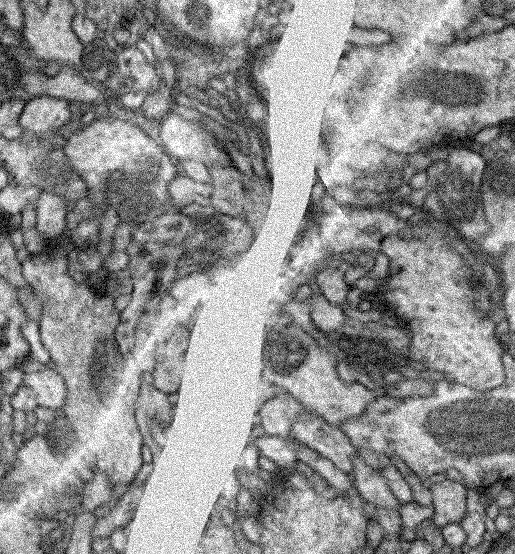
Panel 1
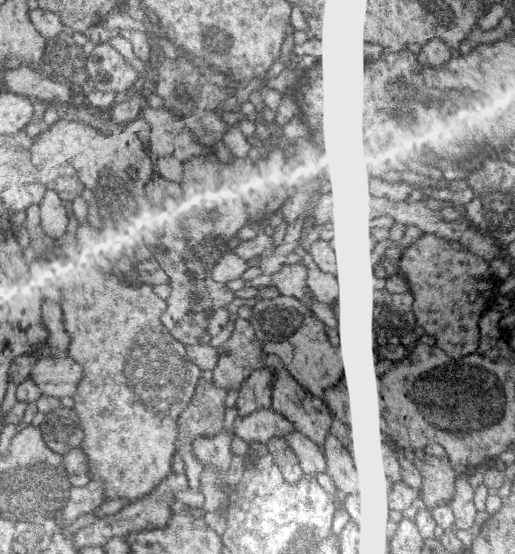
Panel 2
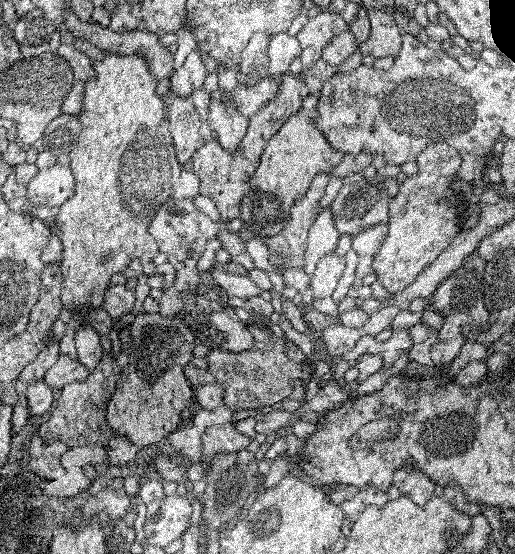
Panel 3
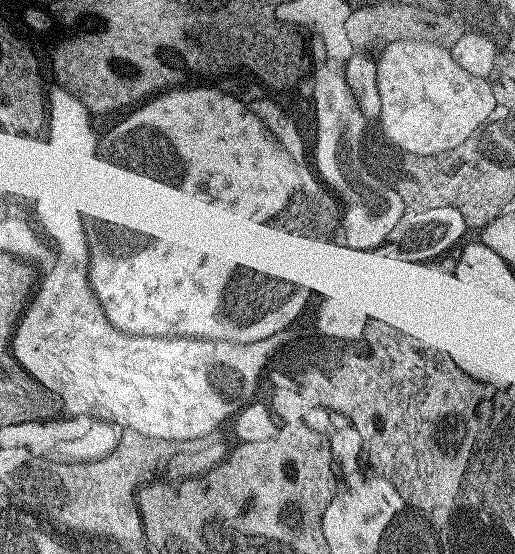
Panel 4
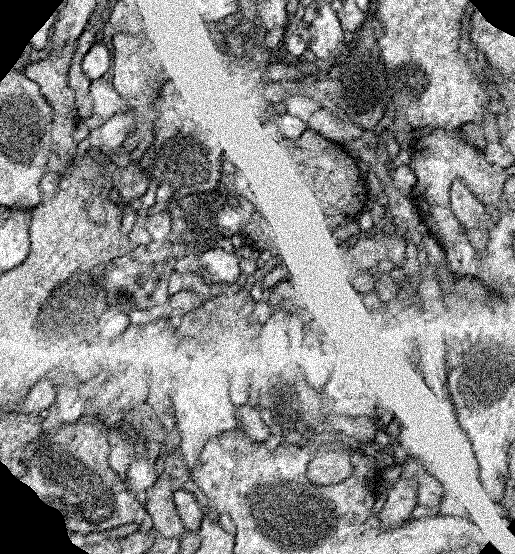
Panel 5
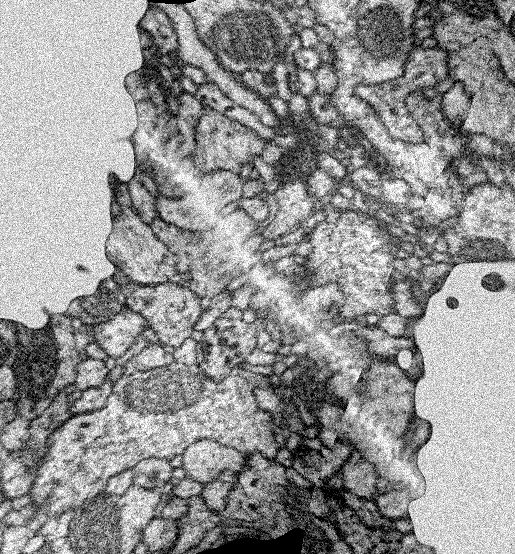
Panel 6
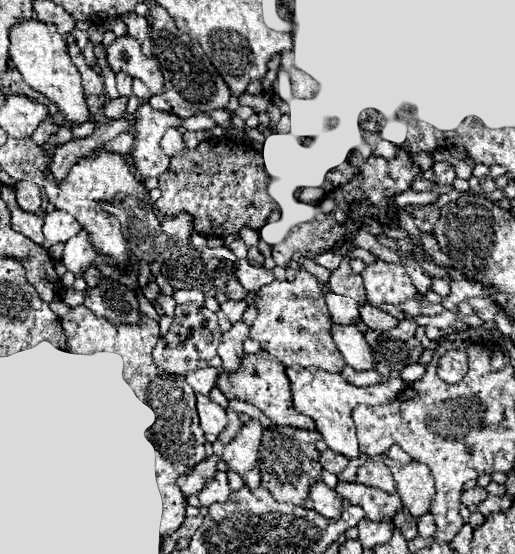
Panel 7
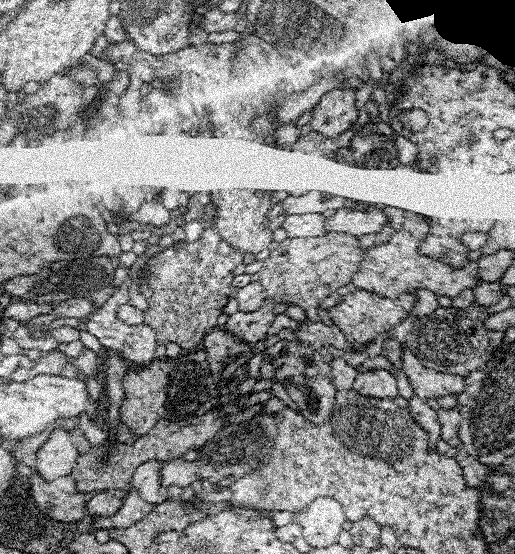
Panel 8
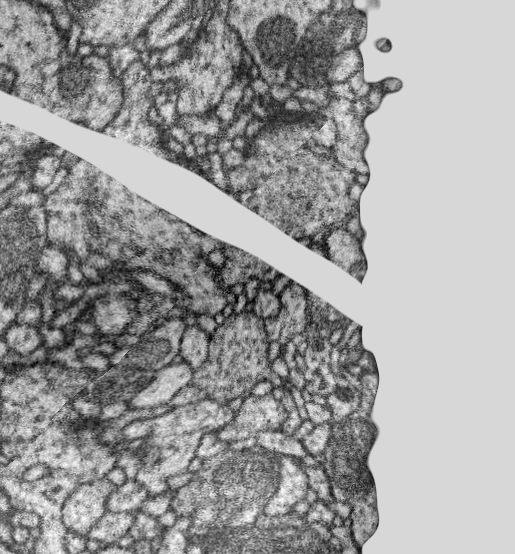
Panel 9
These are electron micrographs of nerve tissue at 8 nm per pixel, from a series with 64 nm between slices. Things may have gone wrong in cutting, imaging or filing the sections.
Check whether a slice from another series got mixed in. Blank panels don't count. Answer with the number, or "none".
4

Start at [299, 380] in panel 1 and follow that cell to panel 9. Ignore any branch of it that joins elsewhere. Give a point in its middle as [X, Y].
[174, 433]

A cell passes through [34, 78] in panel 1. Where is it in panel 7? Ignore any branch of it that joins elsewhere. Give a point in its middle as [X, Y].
[93, 81]

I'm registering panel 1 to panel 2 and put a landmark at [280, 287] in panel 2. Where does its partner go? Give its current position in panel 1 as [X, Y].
[289, 318]

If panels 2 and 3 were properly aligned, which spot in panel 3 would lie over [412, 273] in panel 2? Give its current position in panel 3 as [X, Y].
[384, 249]

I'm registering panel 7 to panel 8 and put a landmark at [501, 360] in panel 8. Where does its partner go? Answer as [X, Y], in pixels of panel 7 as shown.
[290, 521]

